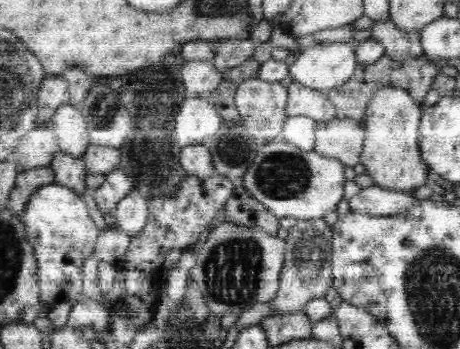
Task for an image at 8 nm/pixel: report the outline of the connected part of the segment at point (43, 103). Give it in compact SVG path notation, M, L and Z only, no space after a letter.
M61 75L46 76L38 88L35 101L38 103L38 124L47 124L60 105L69 103L68 83Z

